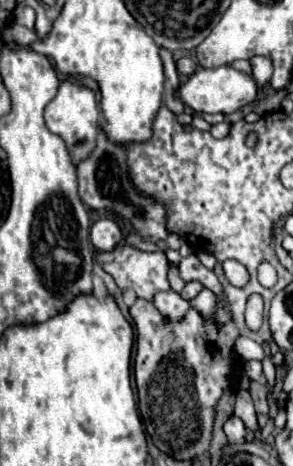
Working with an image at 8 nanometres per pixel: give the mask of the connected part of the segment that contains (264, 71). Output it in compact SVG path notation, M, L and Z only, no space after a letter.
M252 57L250 65L252 65L252 75L258 89L264 89L272 77L272 61L268 57Z

